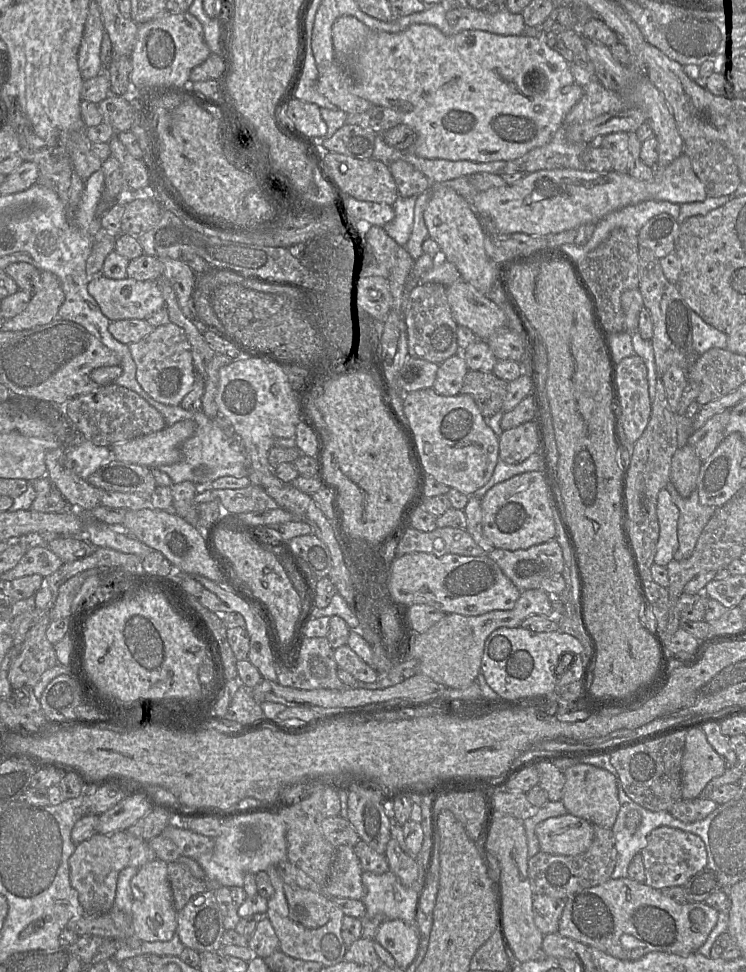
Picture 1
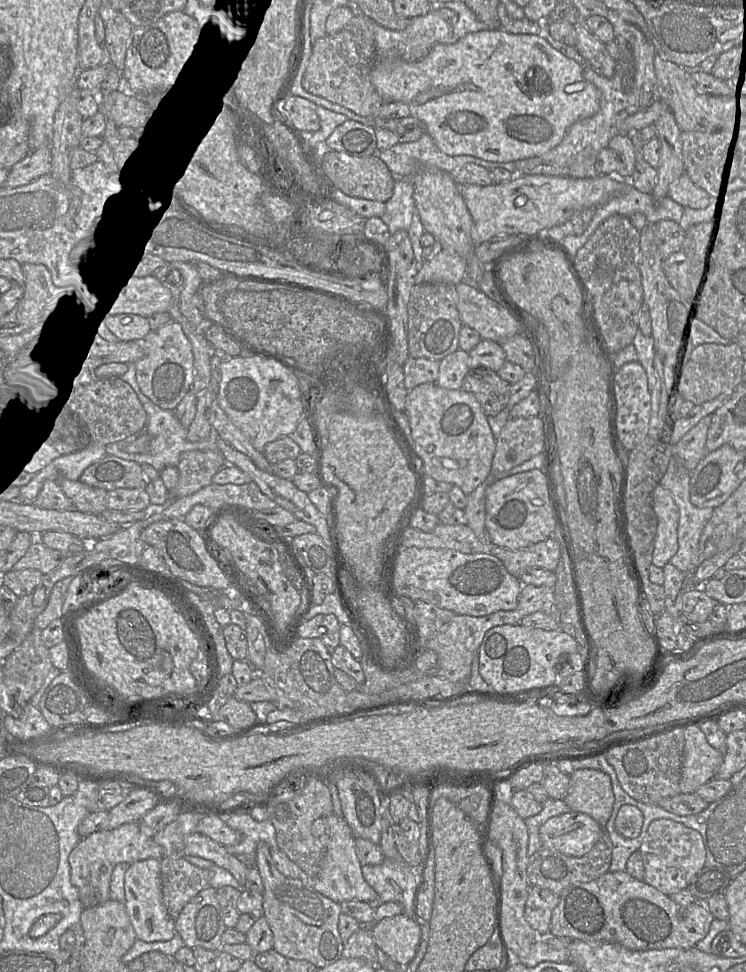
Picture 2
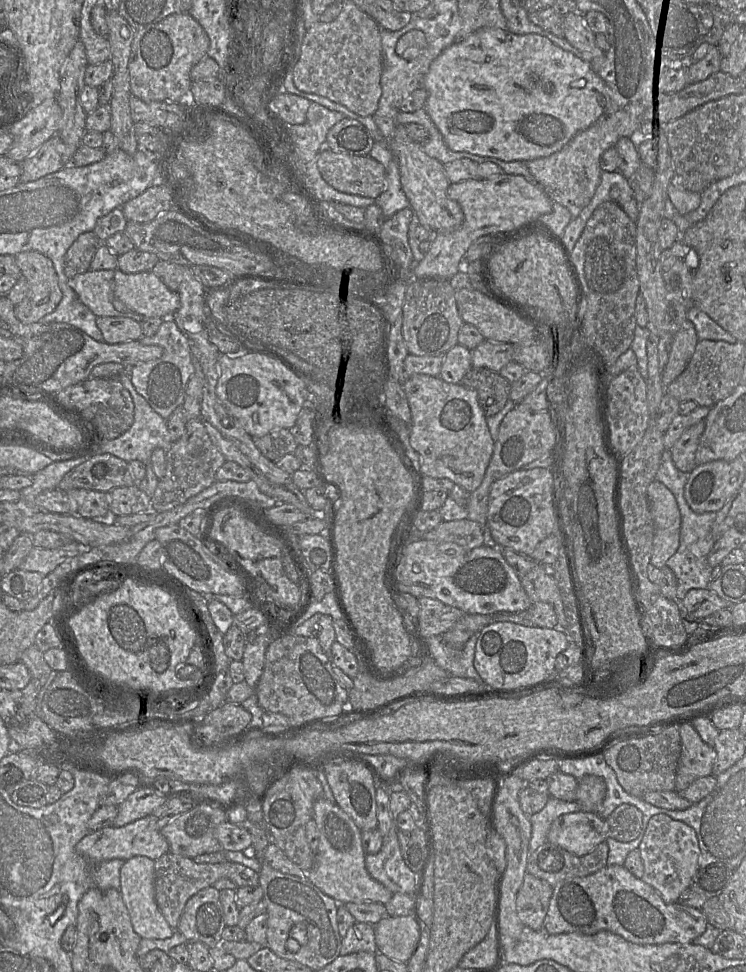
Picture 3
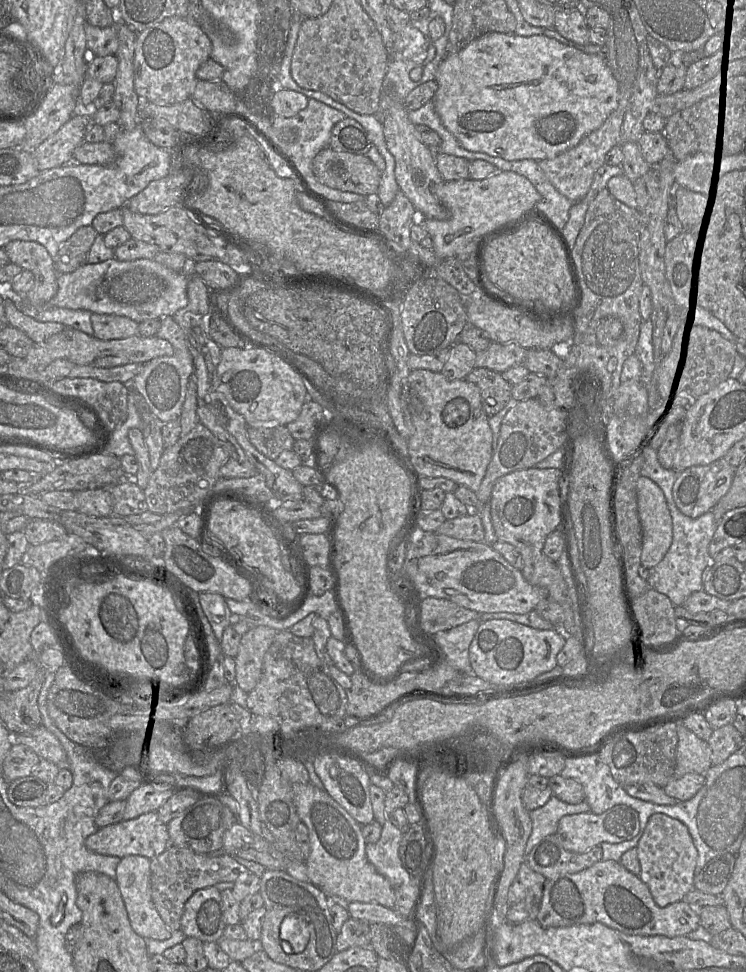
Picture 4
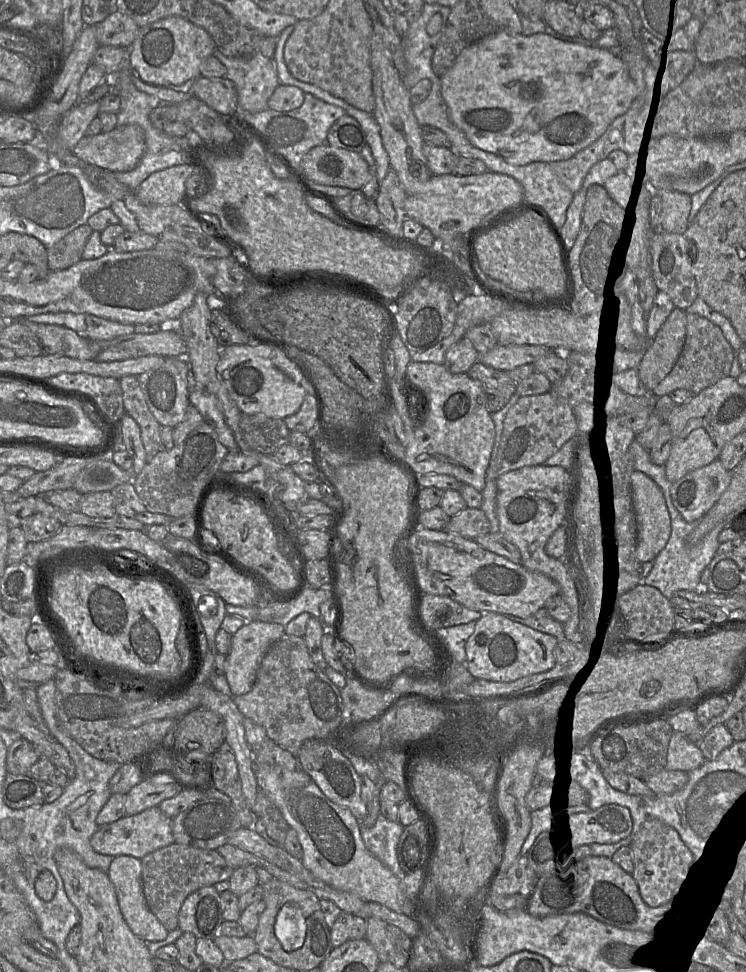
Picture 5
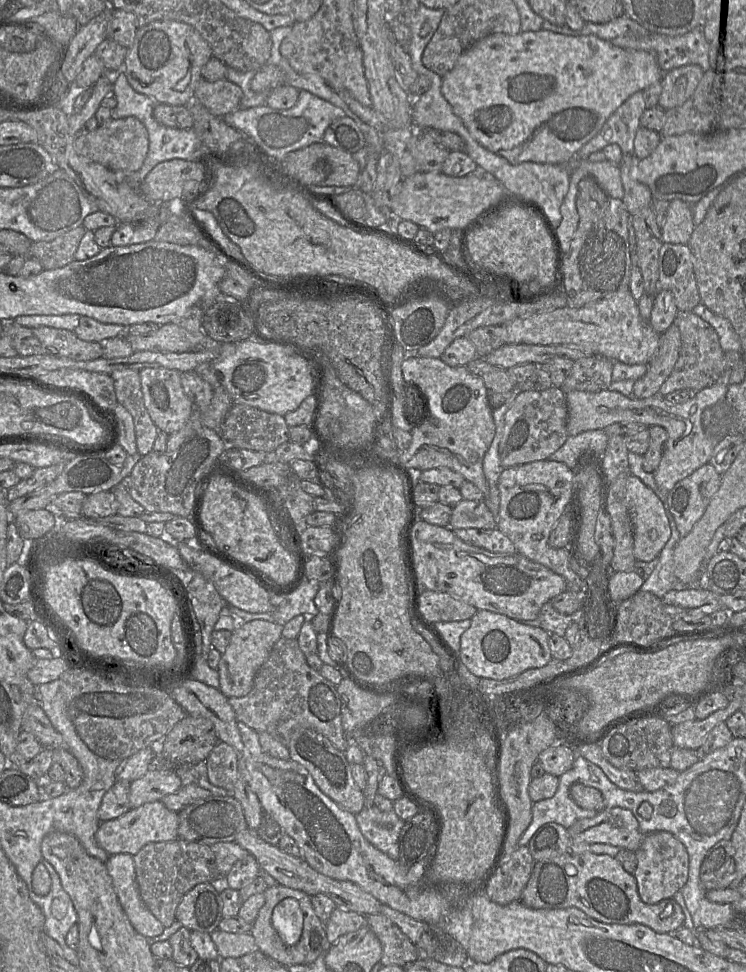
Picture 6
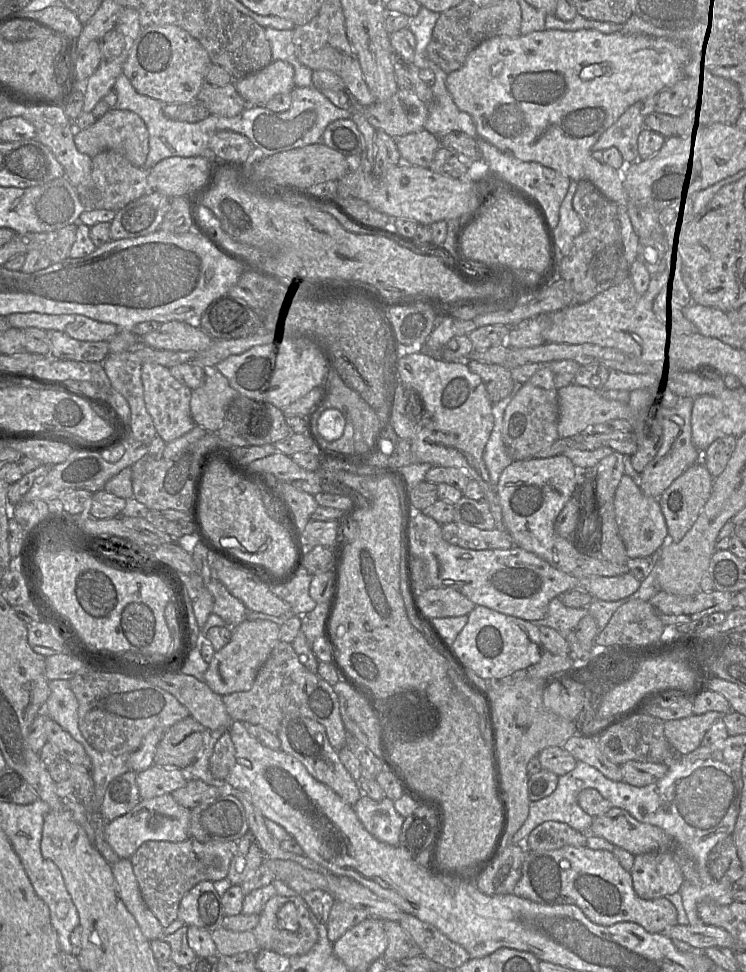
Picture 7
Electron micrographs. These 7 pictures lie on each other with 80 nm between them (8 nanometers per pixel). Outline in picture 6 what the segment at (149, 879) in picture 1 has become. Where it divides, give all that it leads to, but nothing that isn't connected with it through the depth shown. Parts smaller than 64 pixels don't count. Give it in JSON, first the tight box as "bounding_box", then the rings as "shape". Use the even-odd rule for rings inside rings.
{"bounding_box":[105,853,165,938],"shape":[[[126,853],[110,855],[105,864],[118,900],[134,929],[146,938],[161,935],[165,927],[140,896],[133,856]]]}

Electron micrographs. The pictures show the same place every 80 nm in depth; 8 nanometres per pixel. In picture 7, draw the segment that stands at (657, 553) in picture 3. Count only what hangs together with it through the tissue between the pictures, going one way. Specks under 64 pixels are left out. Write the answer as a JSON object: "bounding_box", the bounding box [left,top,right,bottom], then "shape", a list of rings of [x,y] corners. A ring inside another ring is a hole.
{"bounding_box":[614,475,670,558],"shape":[[[624,475],[614,496],[618,531],[629,558],[649,557],[670,539],[665,517],[658,499],[643,494],[638,483]]]}

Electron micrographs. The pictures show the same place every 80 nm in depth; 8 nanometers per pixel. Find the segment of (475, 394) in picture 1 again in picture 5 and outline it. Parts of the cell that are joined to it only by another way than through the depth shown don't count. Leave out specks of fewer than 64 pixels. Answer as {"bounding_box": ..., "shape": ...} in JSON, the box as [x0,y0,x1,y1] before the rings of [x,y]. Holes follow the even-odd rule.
{"bounding_box":[467,361,517,414],"shape":[[[480,361],[467,373],[473,380],[481,383],[490,414],[500,411],[516,391],[517,383],[510,378],[508,372],[496,370]]]}

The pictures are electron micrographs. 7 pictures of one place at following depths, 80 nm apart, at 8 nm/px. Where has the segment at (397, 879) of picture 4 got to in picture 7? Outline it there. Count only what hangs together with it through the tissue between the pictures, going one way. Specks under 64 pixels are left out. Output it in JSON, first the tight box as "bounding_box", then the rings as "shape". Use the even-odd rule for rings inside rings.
{"bounding_box":[353,795,405,846],"shape":[[[362,795],[353,806],[365,829],[376,839],[391,846],[399,845],[399,837],[405,817],[394,807],[388,797],[375,801]]]}

